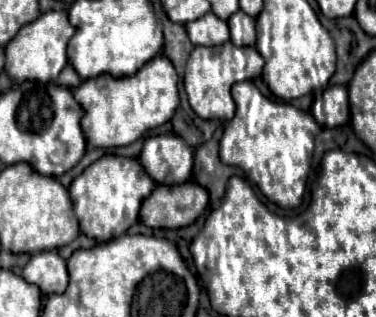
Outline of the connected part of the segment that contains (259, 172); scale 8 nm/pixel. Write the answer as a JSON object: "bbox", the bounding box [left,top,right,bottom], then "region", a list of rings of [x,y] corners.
{"bbox":[220,81,320,207],"region":[[[252,81],[232,85],[232,97],[236,101],[236,115],[228,121],[220,139],[220,159],[226,165],[240,167],[272,203],[280,207],[300,205],[306,191],[314,135],[320,129],[316,119],[290,103],[264,97]]]}

